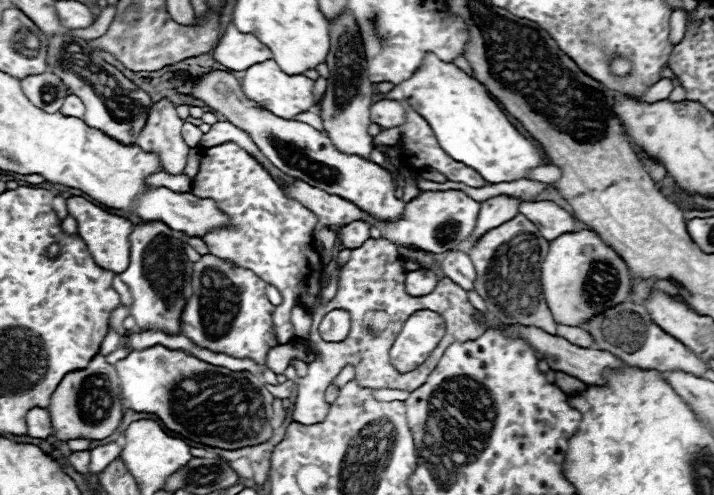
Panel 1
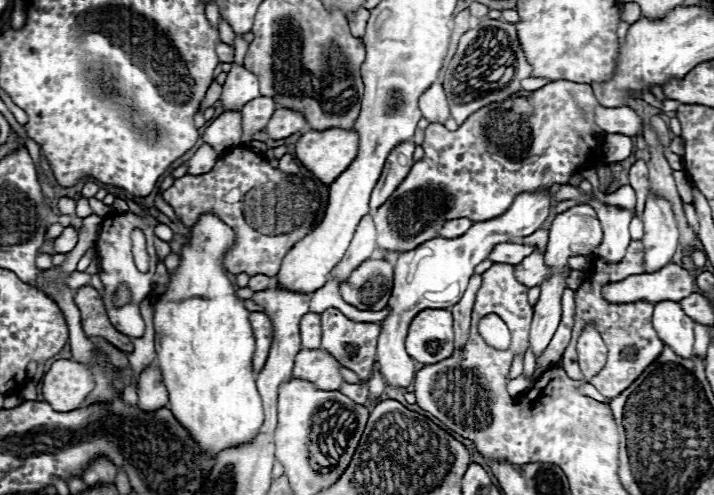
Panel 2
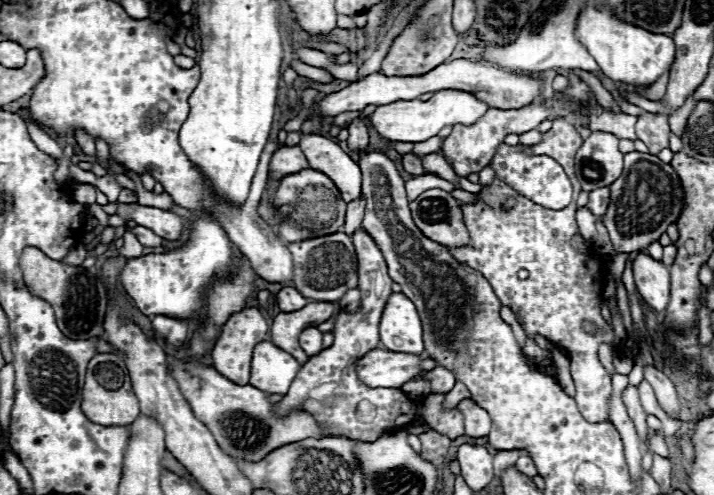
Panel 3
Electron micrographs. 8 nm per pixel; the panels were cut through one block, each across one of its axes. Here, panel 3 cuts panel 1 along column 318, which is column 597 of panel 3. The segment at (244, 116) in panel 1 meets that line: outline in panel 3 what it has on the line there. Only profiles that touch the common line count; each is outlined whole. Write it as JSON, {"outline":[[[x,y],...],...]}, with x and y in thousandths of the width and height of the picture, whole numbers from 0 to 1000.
{"outline":[[[829,267],[812,303],[807,307],[807,360],[815,372],[815,384],[829,388],[840,376],[854,376],[871,352],[871,307],[866,303],[866,279],[852,267]]]}

